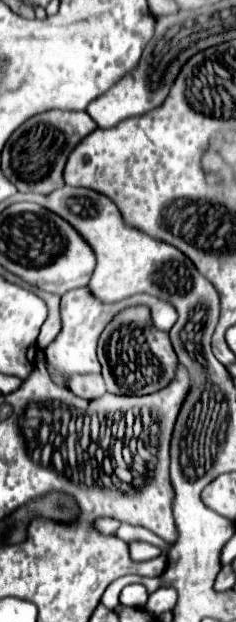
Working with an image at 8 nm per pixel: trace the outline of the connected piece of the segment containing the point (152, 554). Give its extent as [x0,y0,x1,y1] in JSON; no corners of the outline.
[129,542,161,562]

